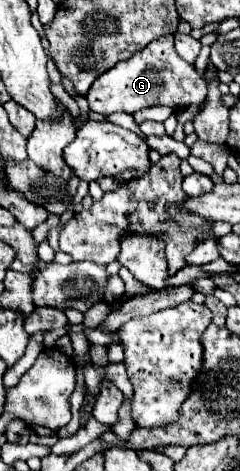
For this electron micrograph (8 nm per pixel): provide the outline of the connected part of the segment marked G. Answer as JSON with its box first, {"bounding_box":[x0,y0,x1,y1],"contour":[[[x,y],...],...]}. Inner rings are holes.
{"bounding_box":[86,38,206,116],"contour":[[[158,38],[150,42],[140,54],[128,58],[128,62],[120,62],[120,66],[112,66],[106,70],[86,94],[92,112],[100,112],[104,116],[112,112],[134,114],[142,108],[150,106],[170,106],[170,108],[186,108],[192,104],[202,104],[206,100],[206,82],[198,76],[192,64],[184,62],[174,50],[174,38]]]}

